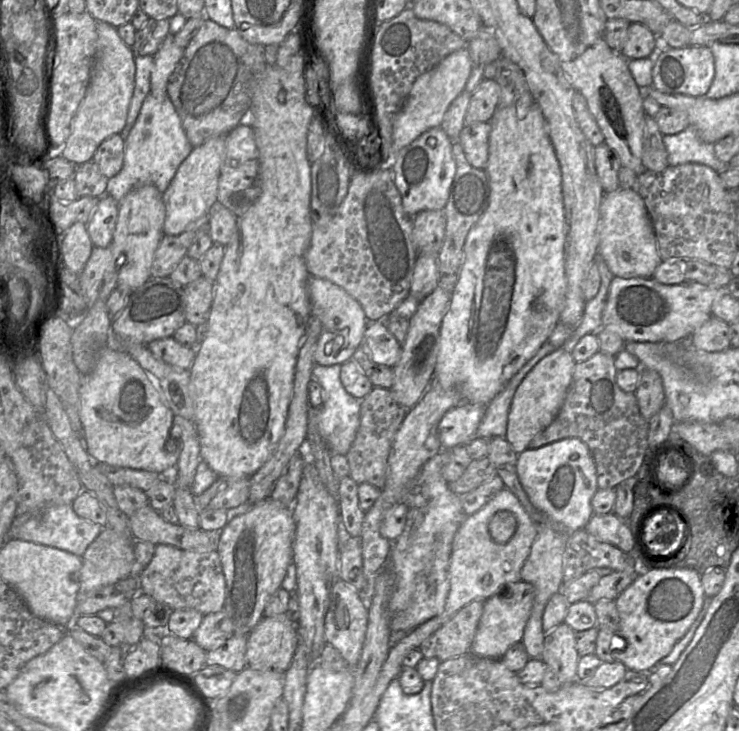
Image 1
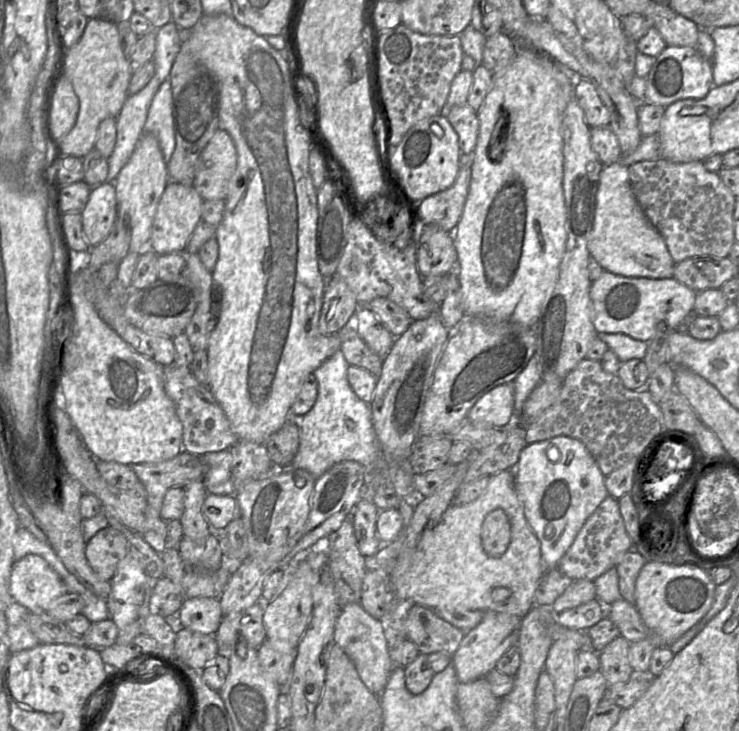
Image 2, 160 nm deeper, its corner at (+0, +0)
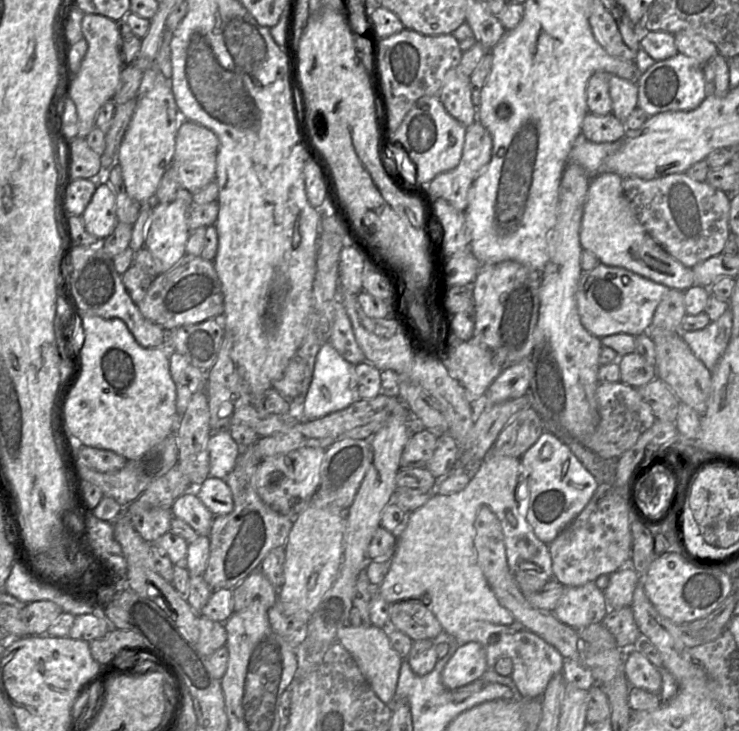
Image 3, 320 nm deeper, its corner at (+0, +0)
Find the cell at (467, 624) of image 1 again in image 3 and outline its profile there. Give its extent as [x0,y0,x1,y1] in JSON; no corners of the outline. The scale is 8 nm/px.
[390,600,444,641]

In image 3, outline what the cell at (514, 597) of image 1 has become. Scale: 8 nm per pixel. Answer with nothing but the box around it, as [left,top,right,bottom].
[441,642,488,690]

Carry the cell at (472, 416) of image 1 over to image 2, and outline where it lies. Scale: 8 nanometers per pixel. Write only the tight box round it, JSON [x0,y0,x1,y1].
[466,383,513,427]

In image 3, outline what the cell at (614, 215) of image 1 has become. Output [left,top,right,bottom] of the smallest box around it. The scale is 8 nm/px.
[580,172,695,291]

